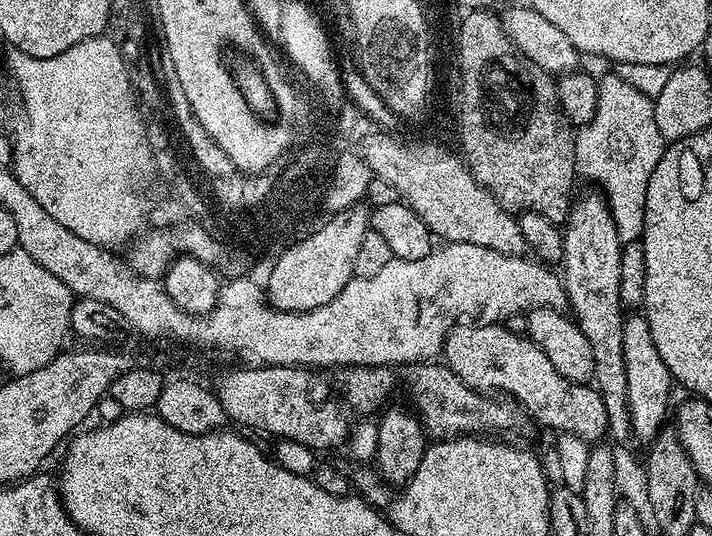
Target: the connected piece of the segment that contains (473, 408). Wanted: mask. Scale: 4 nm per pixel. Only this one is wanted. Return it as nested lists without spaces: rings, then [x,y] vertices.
[[[421,362],[405,365],[402,378],[410,390],[415,411],[421,418],[425,433],[434,440],[451,439],[461,435],[484,436],[486,432],[524,432],[530,418],[516,400],[477,391],[464,382],[447,365],[440,362]]]

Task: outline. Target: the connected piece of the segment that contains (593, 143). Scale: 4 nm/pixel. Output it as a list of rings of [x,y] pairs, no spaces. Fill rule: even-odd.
[[[600,76],[598,106],[589,124],[579,125],[574,132],[576,171],[581,177],[593,180],[608,202],[621,245],[640,240],[644,235],[646,218],[646,186],[654,166],[662,158],[665,138],[655,121],[653,97],[647,96],[620,76]]]

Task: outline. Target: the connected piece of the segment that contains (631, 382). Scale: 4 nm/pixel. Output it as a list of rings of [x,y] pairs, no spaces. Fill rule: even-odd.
[[[638,312],[627,315],[623,324],[623,358],[626,365],[627,408],[633,437],[644,444],[650,443],[665,427],[666,414],[670,412],[668,400],[672,379],[668,367],[658,353],[658,348],[651,337],[649,322]]]

